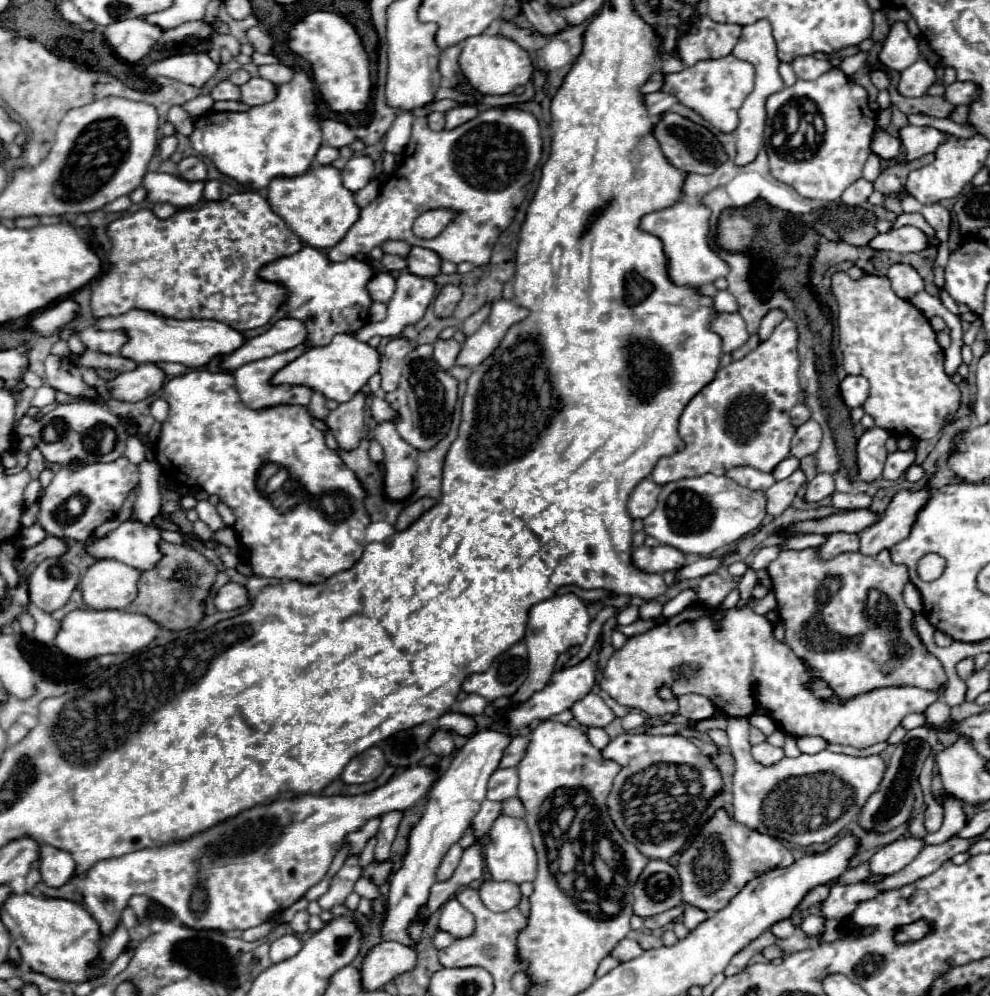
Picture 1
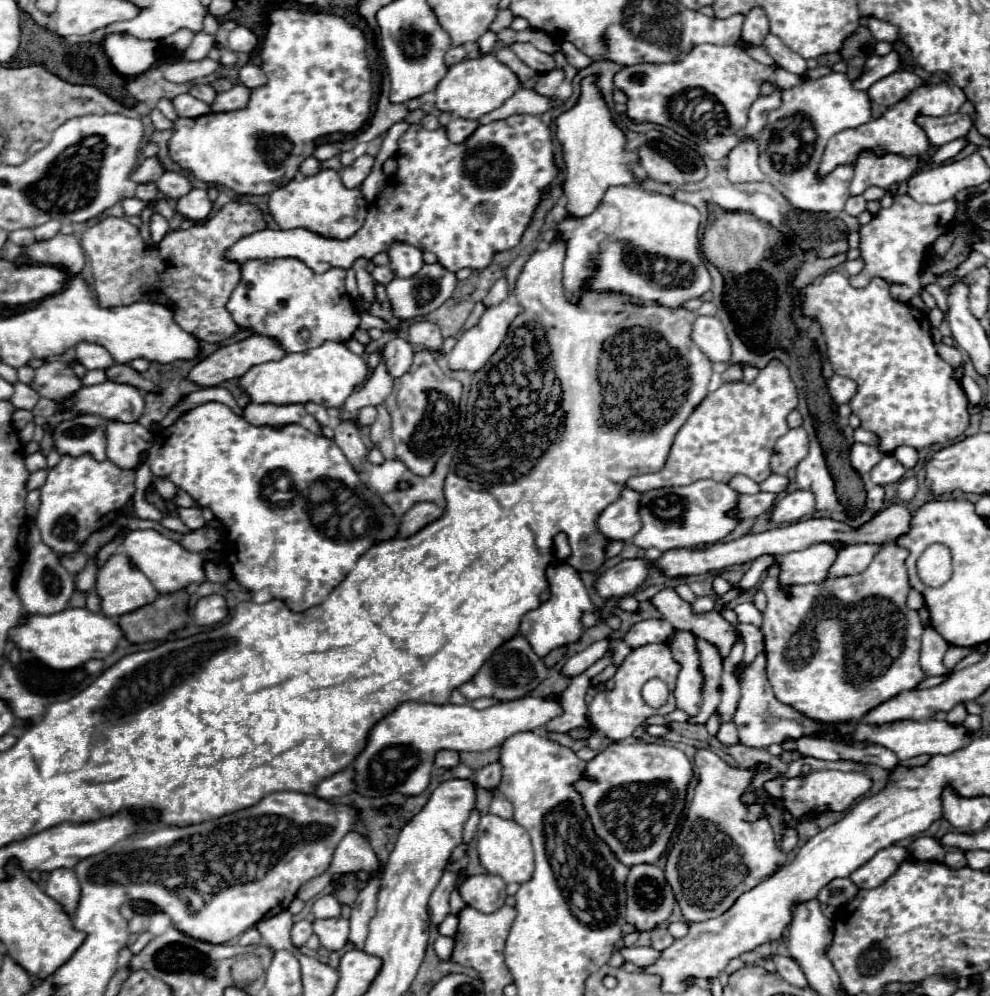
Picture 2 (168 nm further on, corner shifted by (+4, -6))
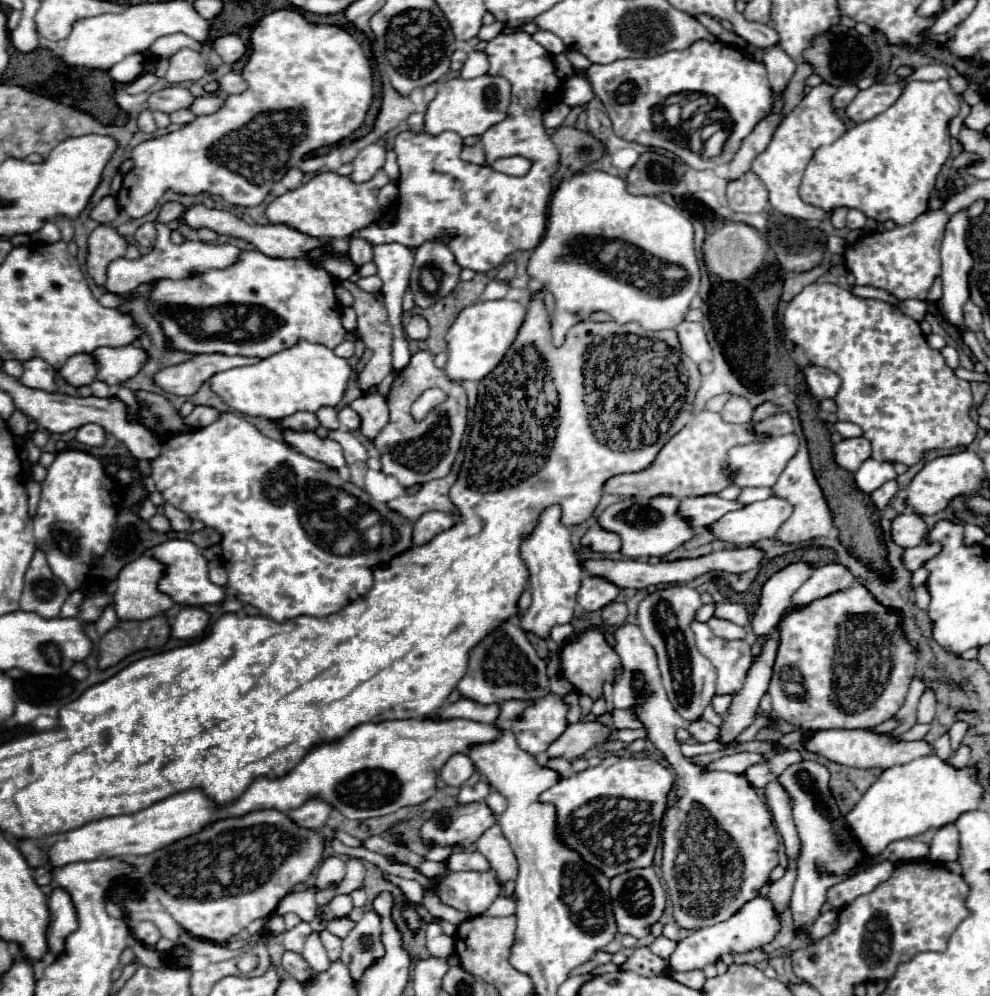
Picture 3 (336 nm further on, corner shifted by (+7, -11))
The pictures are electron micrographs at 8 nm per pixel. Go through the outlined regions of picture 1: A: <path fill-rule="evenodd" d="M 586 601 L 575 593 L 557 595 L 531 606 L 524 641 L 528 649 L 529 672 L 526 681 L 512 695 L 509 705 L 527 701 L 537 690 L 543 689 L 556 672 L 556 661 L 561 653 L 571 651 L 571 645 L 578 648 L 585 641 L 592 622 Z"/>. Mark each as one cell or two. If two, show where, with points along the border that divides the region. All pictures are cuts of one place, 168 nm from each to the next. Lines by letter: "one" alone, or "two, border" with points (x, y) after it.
A: one

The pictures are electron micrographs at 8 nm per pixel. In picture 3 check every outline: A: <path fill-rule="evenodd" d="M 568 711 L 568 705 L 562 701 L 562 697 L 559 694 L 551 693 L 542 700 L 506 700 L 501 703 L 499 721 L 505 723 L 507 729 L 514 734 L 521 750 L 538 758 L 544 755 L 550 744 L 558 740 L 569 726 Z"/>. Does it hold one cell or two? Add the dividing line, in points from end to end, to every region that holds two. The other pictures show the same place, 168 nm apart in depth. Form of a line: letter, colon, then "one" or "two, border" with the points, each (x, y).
A: two, border (535, 702), (520, 714), (504, 722)

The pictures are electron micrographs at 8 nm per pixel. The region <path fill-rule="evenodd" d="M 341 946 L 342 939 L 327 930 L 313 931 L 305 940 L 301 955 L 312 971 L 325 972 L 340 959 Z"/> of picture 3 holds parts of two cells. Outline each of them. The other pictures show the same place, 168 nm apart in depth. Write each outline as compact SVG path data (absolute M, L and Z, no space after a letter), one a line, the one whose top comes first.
M327 930L320 931L320 939L331 962L334 963L338 961L342 950L342 939L334 936L334 934L330 934Z
M319 931L310 933L305 940L305 946L304 949L302 949L301 955L312 971L325 972L326 969L330 968L332 962L330 958L328 958L326 949L324 949L325 947L320 940Z

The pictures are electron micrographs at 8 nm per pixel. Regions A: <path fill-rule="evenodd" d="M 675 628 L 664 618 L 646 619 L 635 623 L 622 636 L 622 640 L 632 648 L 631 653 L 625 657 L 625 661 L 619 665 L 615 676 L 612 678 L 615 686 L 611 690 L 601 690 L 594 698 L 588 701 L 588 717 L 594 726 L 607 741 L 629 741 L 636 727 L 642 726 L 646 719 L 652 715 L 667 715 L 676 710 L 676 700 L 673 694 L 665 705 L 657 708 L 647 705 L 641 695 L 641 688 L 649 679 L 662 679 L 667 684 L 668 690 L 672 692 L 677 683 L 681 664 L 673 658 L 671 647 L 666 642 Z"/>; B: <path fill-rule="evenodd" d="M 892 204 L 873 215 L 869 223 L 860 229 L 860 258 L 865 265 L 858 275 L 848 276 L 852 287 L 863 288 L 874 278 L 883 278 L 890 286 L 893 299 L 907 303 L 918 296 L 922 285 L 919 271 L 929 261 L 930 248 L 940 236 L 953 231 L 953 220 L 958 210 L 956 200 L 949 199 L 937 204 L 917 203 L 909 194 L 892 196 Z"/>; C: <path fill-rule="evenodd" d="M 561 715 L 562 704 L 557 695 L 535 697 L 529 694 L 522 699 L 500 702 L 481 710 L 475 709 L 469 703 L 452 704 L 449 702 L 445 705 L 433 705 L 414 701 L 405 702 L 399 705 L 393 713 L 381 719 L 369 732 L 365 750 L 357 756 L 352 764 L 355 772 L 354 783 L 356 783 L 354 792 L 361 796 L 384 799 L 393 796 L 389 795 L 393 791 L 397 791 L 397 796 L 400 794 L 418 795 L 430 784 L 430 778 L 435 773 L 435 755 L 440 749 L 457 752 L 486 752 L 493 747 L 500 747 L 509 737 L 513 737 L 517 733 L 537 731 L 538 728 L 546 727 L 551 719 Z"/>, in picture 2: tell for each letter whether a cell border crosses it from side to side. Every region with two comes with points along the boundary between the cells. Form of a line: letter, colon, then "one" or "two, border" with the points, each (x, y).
A: two, border (665, 642), (647, 642), (644, 645), (632, 648)
B: one
C: one

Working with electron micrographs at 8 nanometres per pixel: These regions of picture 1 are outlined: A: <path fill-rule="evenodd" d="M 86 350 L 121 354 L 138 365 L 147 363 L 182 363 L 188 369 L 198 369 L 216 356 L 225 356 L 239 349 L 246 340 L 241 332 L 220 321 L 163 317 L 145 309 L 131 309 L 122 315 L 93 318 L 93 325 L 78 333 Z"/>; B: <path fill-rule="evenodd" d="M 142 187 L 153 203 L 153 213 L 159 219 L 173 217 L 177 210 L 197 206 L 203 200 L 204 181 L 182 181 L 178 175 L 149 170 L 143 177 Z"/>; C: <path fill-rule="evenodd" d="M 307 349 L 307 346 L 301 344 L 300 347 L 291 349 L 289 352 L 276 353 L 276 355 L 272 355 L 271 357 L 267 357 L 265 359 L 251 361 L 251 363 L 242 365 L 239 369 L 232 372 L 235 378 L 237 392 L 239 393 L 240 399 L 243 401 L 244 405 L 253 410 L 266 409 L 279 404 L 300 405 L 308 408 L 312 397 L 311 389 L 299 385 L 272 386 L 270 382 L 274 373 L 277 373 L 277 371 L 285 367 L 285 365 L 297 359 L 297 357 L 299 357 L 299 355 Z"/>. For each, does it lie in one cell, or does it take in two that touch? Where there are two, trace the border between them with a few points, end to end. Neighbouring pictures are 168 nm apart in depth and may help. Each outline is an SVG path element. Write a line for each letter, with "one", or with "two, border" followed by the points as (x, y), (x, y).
A: two, border (91, 326), (101, 330), (121, 329), (127, 339), (119, 350), (120, 353)
B: two, border (153, 204), (158, 201), (164, 201), (178, 209)
C: one

